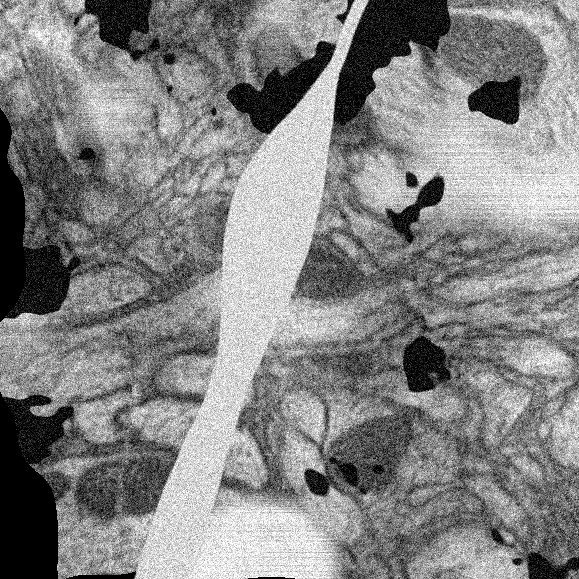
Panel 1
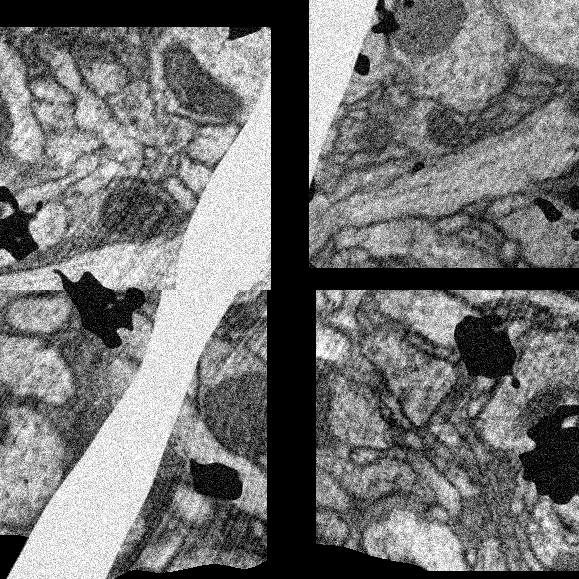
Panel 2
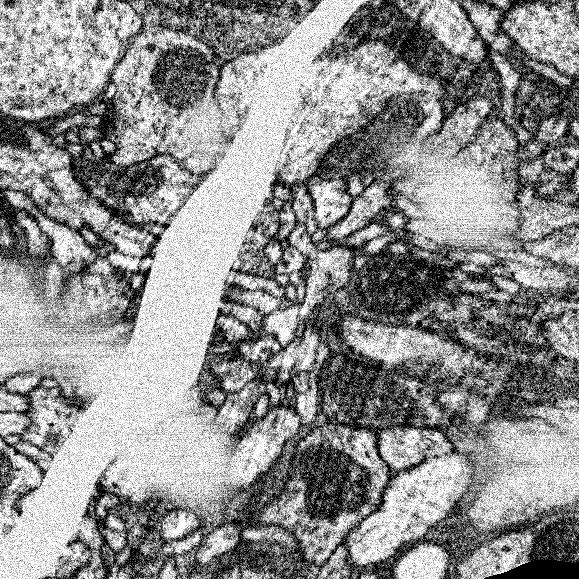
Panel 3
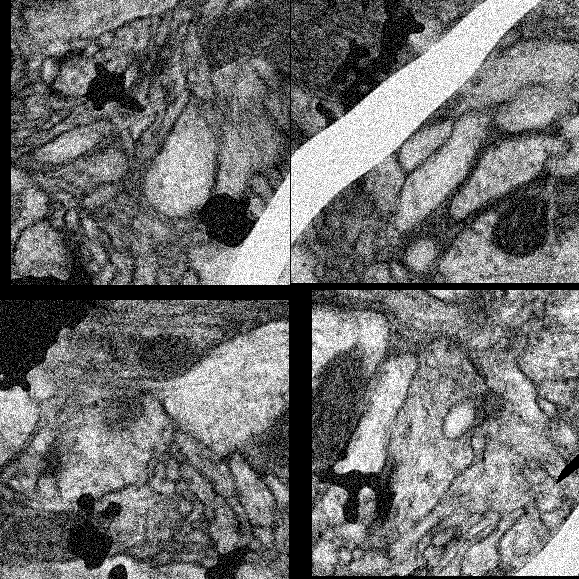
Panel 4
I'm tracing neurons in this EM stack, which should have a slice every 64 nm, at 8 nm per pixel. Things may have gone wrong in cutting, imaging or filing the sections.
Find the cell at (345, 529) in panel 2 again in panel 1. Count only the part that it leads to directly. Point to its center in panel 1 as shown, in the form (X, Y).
(366, 558)

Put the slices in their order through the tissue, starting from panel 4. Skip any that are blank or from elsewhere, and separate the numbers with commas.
4, 3, 1, 2

